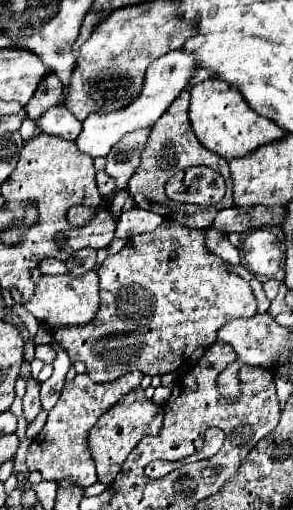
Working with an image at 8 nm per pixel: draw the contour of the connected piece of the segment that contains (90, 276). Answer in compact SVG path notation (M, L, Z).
M97 271L83 275L41 275L35 283L35 295L25 303L25 307L45 325L85 325L99 311L99 287Z

